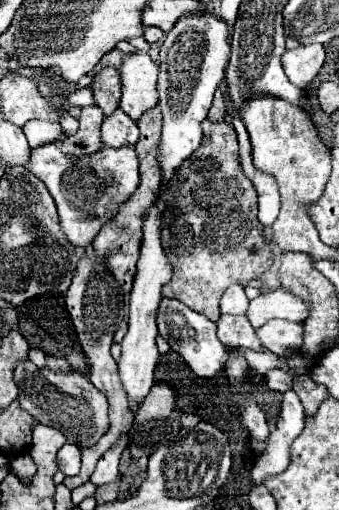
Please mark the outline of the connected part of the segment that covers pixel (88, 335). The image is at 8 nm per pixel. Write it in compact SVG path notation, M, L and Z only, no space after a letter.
M89 244L85 248L85 254L83 258L79 260L79 266L75 270L75 276L73 276L73 282L65 294L65 304L67 304L67 310L71 314L71 320L75 324L75 330L77 330L77 336L79 336L79 342L83 346L83 352L87 356L87 360L91 362L91 374L89 374L89 380L91 384L101 390L105 396L107 396L107 402L109 402L109 422L111 422L111 428L109 432L97 442L95 448L85 448L81 450L83 454L83 466L81 466L81 472L77 476L67 476L63 480L63 484L73 490L81 484L85 484L89 478L91 478L91 472L95 470L95 464L97 460L115 444L115 440L119 438L119 434L127 432L133 424L133 416L127 408L127 394L123 390L123 384L121 384L121 378L119 378L119 370L117 370L117 362L113 360L109 348L113 344L113 334L117 332L121 320L123 320L123 296L125 292L121 290L121 286L117 284L115 276L111 274L111 270L107 268L105 264L105 258L101 254L95 252L93 244Z

